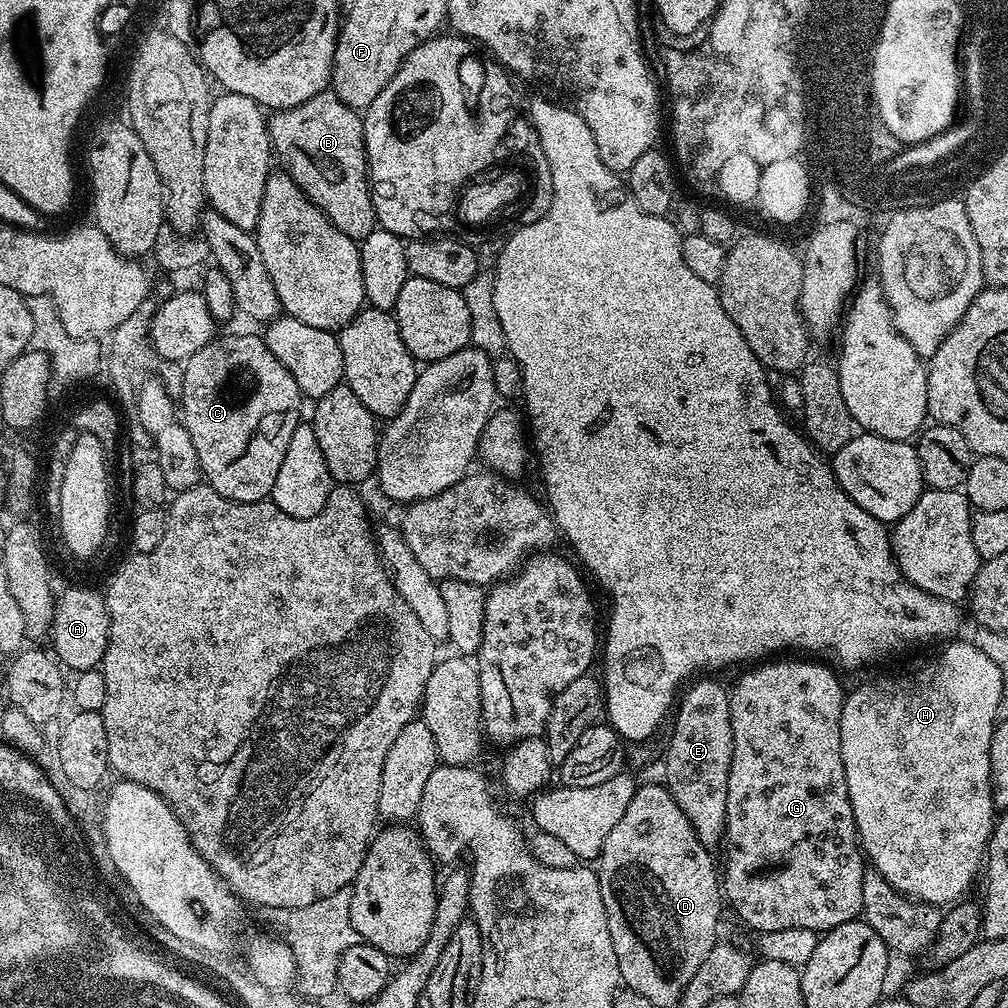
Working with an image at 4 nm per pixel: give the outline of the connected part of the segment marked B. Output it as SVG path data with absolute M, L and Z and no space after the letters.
M325 90L314 94L314 98L298 106L273 111L267 117L267 121L268 139L272 142L272 150L279 163L280 160L284 163L281 164L283 171L292 177L292 181L304 191L304 195L312 203L320 207L320 211L326 214L329 222L338 226L338 230L342 230L342 234L357 242L365 240L378 225L372 189L368 182L368 155L361 113L346 106L346 102L342 102L342 98L338 98L335 92Z

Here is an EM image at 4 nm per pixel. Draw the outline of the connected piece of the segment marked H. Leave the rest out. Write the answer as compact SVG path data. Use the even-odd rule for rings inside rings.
M953 639L953 644L945 643L940 653L937 654L933 660L928 660L925 664L920 664L917 668L912 668L909 672L904 672L901 676L876 676L873 680L868 680L865 684L860 684L852 693L847 693L844 696L844 709L842 710L842 718L840 719L840 749L842 750L842 762L844 763L844 769L846 770L846 786L848 787L848 793L850 794L850 806L854 810L854 822L856 823L856 834L860 841L860 846L863 855L870 861L871 867L875 871L880 872L888 882L890 886L894 886L899 892L906 897L909 897L921 904L930 904L933 906L952 906L961 899L960 896L968 887L972 884L972 879L976 876L976 871L981 871L982 865L986 860L986 853L988 851L988 841L992 839L992 829L994 827L994 821L998 816L998 809L996 807L996 801L992 799L992 767L990 766L990 742L992 741L992 732L996 729L998 723L998 717L996 711L1000 705L1000 699L1002 698L1002 672L998 670L998 666L994 666L994 662L990 662L990 658L986 658L986 654L982 654L982 650L976 648L975 643L969 642L968 644L964 640Z

